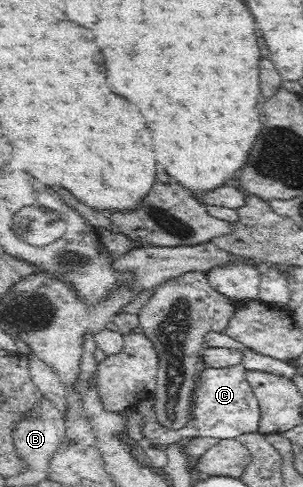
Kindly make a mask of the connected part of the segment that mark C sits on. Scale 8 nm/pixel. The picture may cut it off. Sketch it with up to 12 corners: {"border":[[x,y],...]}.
{"border":[[207,347],[188,424],[155,423],[152,398],[136,407],[142,435],[161,447],[260,428],[241,349]]}

